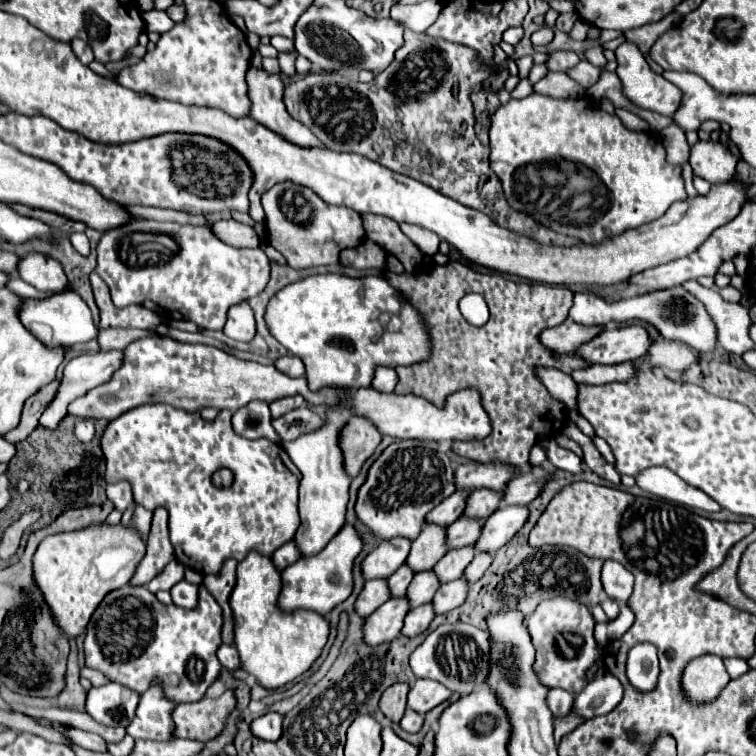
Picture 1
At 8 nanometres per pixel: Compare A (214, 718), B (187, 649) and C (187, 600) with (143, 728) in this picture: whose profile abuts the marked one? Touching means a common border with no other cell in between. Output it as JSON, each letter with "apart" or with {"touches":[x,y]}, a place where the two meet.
{"A":{"touches":[172,722]},"B":{"touches":[162,690]},"C":"apart"}

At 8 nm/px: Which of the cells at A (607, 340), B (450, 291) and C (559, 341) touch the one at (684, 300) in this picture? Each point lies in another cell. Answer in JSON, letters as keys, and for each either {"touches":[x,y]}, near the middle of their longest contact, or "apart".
{"A":{"touches":[617,325]},"B":{"touches":[572,304]},"C":{"touches":[584,325]}}

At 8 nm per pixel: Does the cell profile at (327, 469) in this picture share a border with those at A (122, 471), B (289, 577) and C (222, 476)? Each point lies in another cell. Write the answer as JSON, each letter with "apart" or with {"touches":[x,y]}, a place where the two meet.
{"A":{"touches":[298,486]},"B":{"touches":[326,545]},"C":"apart"}

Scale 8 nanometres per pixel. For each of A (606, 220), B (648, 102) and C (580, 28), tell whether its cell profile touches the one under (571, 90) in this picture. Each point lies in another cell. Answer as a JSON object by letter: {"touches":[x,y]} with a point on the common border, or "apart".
{"A":{"touches":[556,97]},"B":"apart","C":"apart"}

